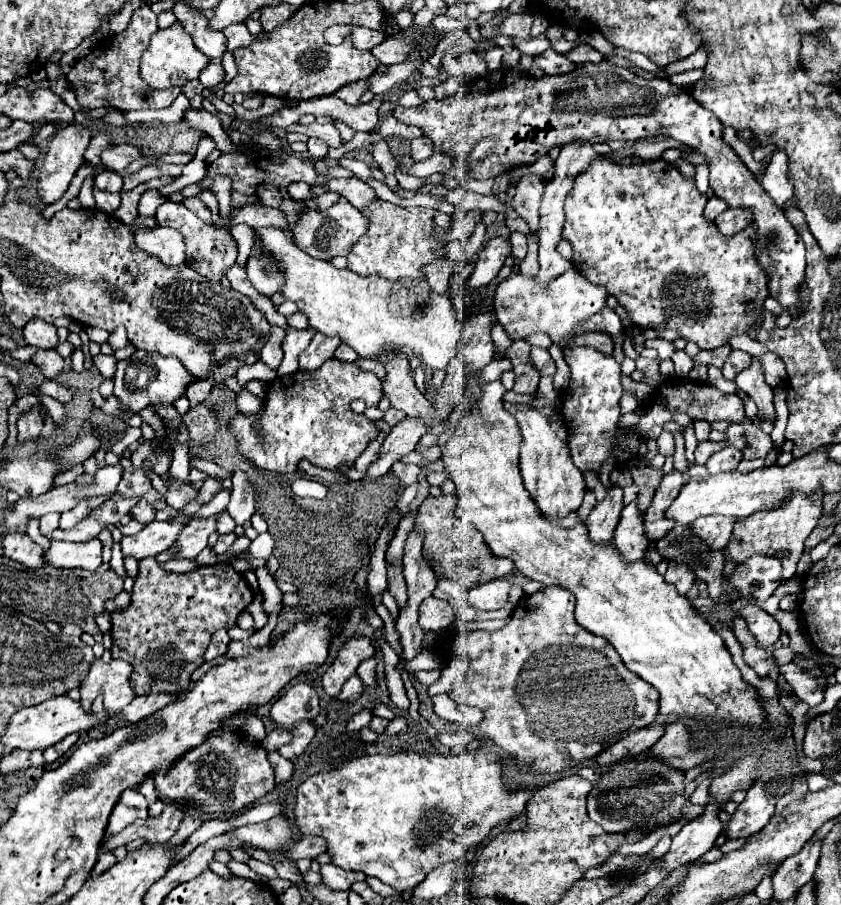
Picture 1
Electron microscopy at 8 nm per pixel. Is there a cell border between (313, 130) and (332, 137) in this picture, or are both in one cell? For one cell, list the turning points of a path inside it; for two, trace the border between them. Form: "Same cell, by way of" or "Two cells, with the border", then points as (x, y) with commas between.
Same cell, by way of (324, 131)

